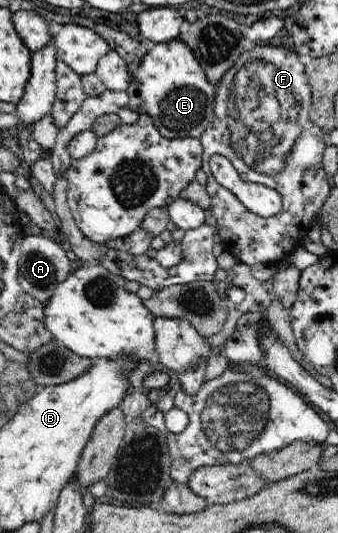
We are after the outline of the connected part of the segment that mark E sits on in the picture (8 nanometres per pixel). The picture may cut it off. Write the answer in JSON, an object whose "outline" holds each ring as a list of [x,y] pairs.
{"outline":[[[178,38],[168,43],[154,44],[142,57],[139,67],[132,71],[126,92],[129,98],[127,107],[139,116],[149,115],[153,120],[153,126],[157,128],[161,136],[167,139],[199,138],[204,129],[207,129],[209,123],[213,121],[215,85],[208,80],[193,50]]]}

